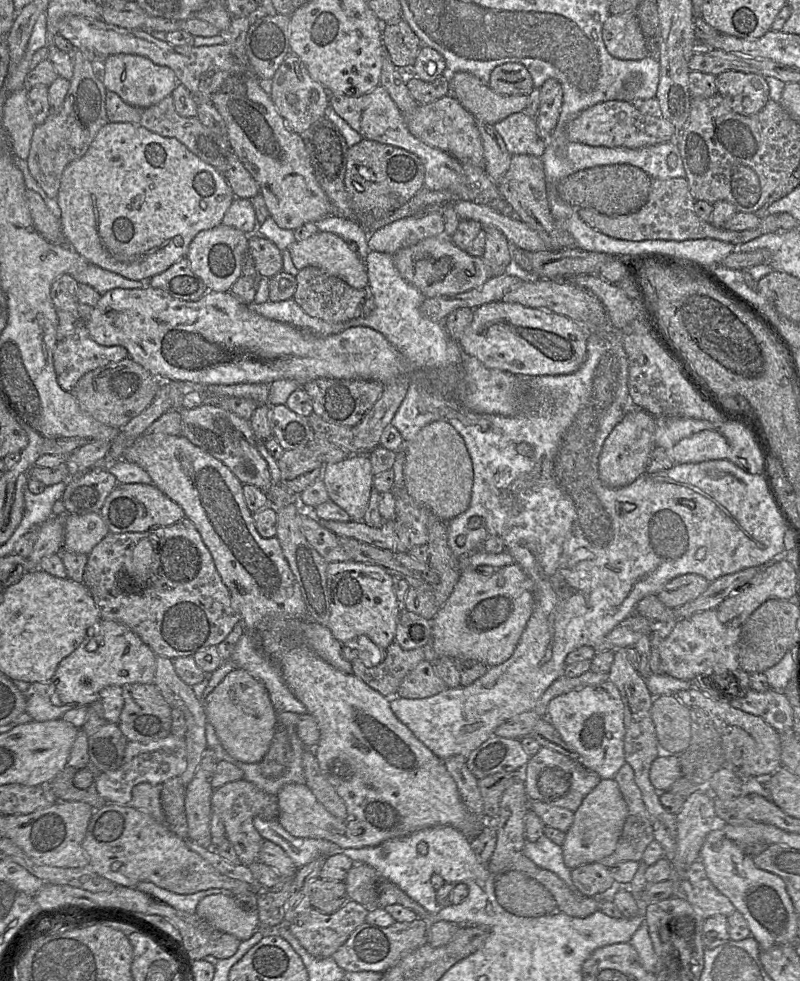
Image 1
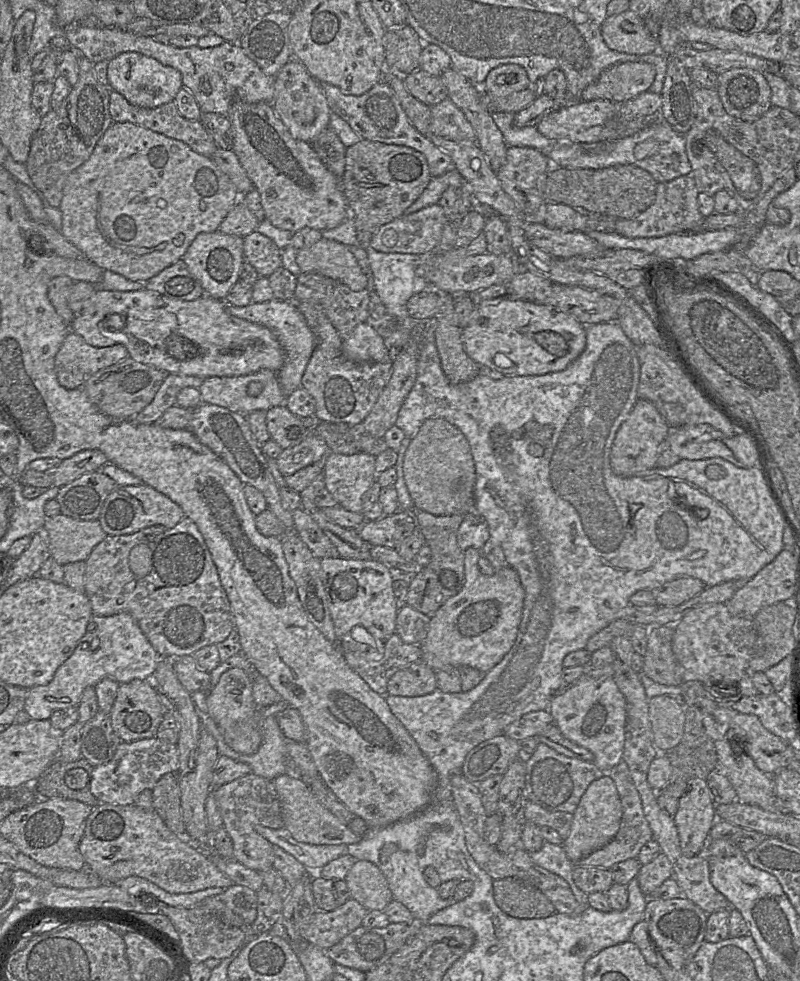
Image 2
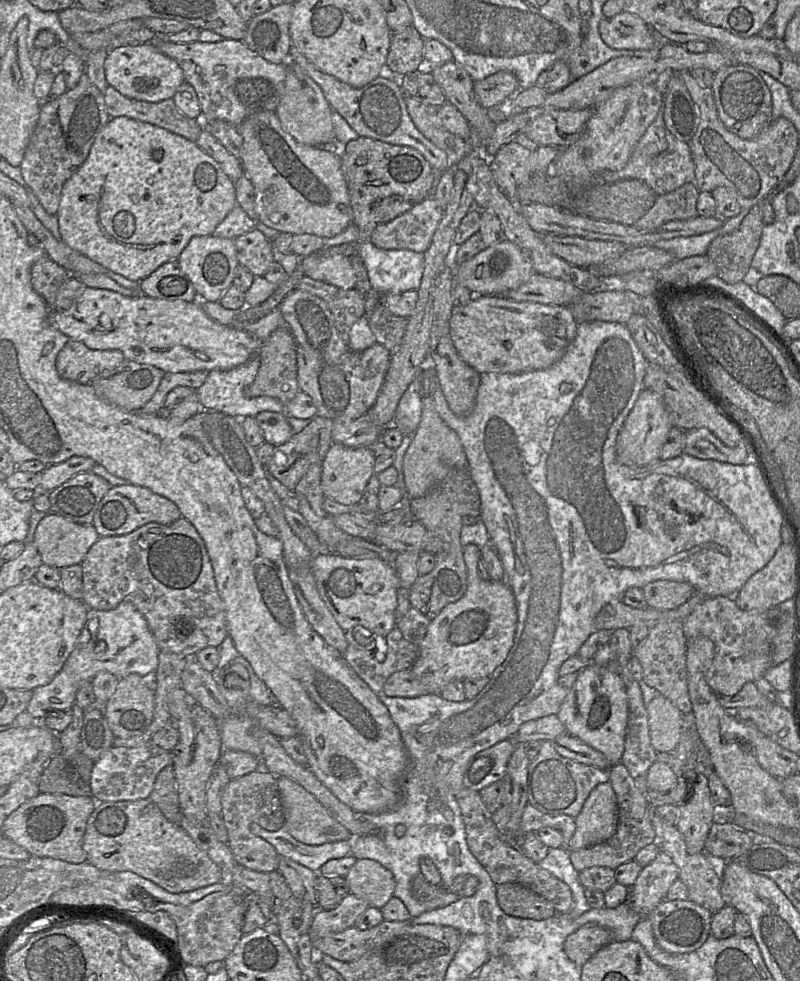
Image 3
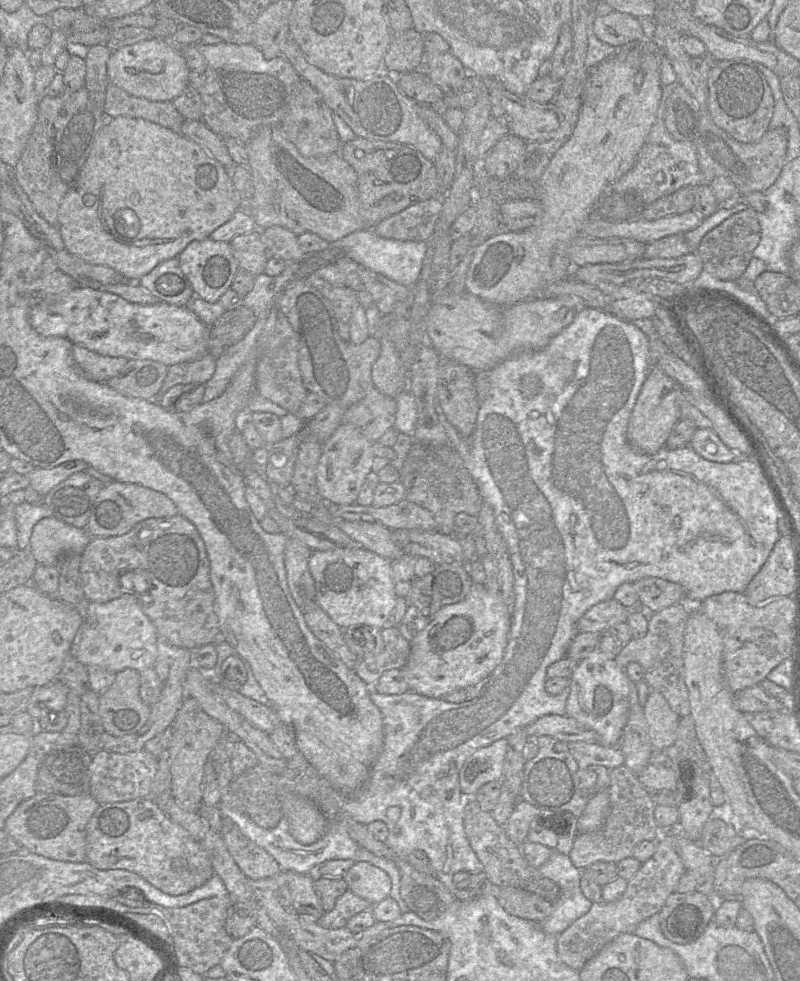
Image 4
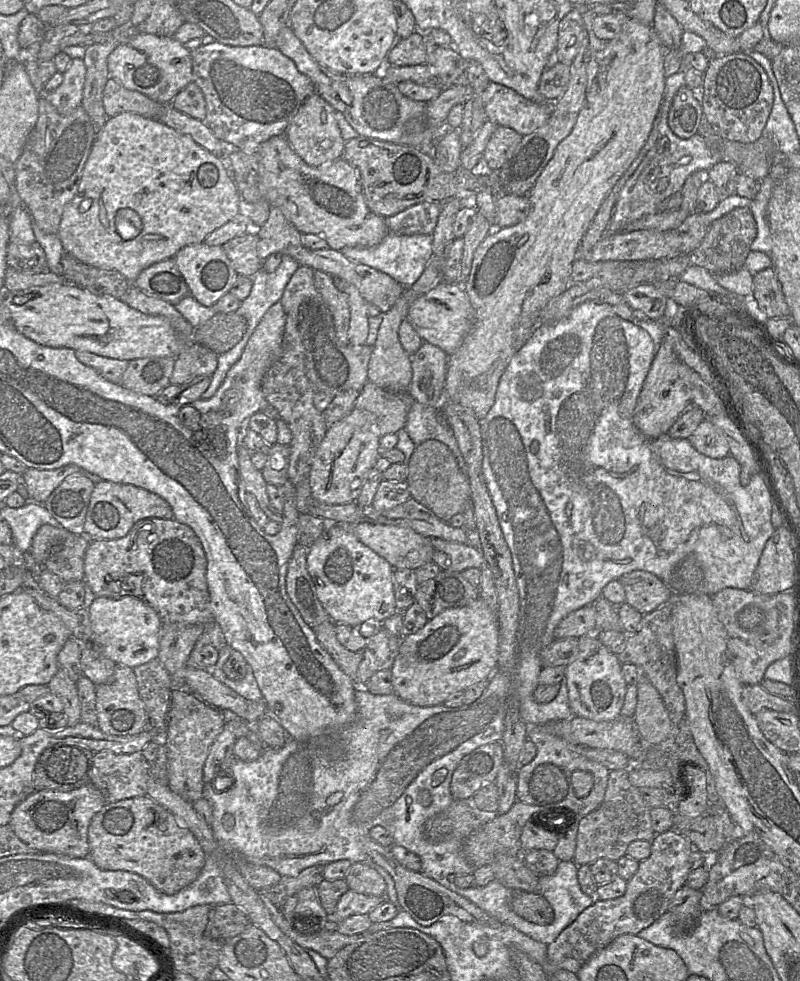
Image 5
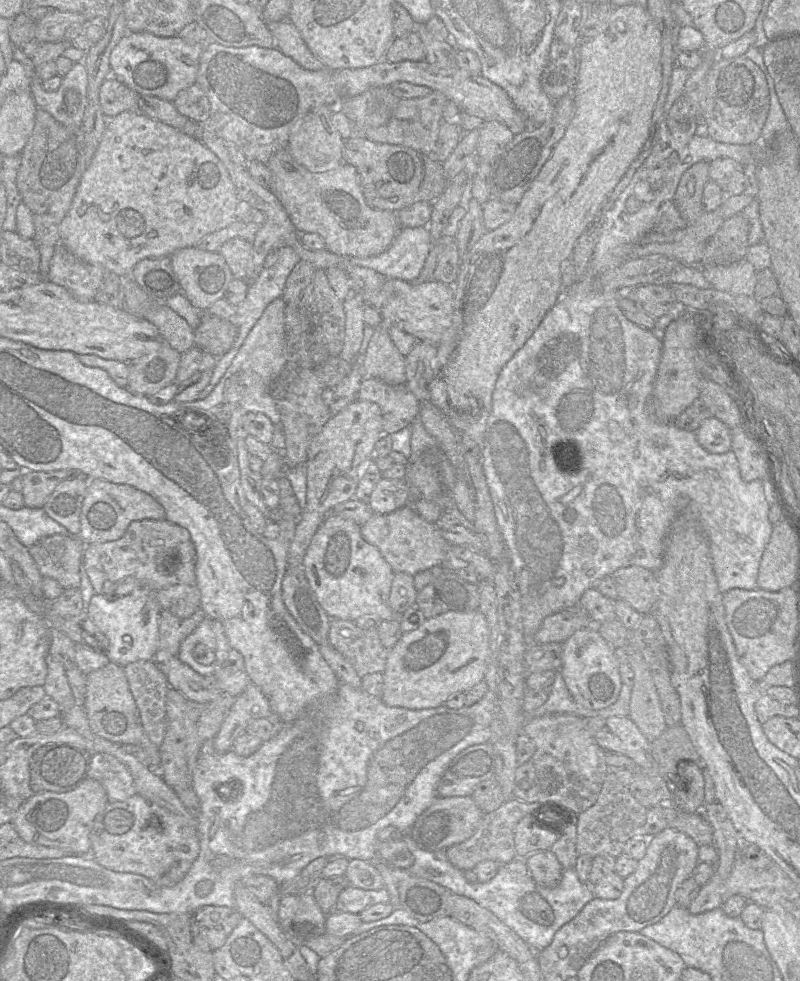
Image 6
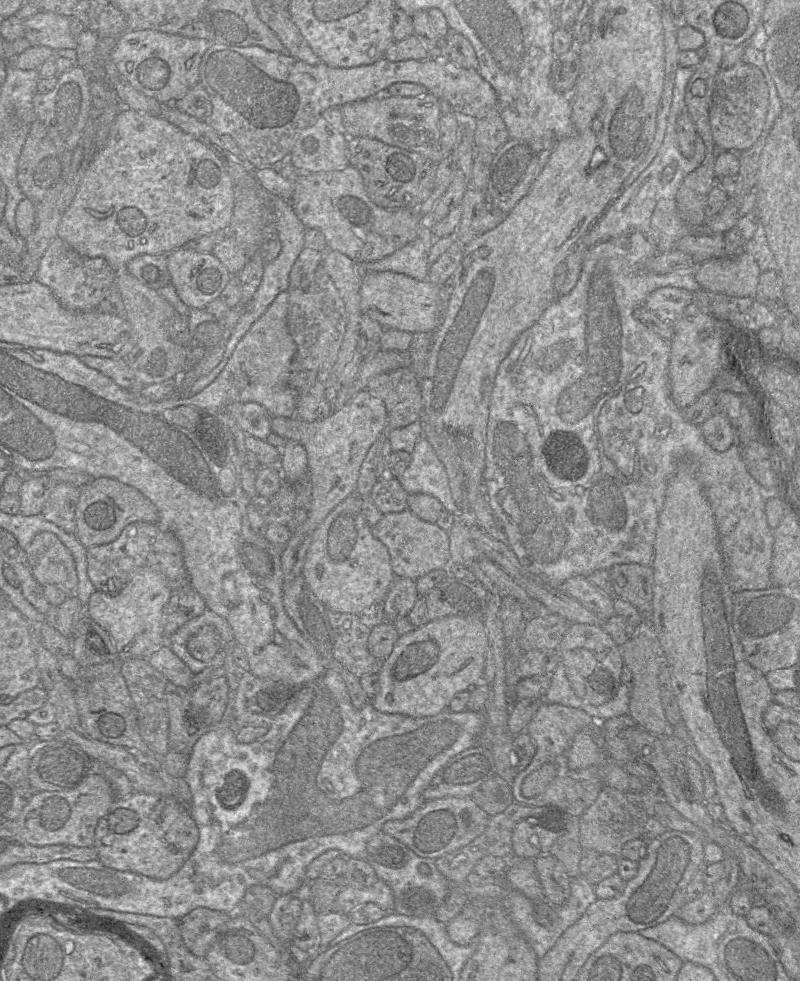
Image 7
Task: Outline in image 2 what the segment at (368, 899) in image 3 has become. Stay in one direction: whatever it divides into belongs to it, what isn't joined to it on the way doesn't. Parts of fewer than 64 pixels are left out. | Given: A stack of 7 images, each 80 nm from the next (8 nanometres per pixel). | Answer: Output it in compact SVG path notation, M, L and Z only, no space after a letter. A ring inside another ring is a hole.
M356 861L344 881L350 898L356 900L367 911L383 911L393 900L385 876L369 861Z

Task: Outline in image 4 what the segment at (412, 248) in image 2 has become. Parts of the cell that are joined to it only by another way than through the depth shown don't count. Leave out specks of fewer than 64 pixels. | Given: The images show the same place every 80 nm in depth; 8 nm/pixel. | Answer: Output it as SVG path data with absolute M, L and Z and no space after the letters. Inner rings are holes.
M442 197L415 203L375 227L377 235L401 241L428 241L435 232L443 208Z

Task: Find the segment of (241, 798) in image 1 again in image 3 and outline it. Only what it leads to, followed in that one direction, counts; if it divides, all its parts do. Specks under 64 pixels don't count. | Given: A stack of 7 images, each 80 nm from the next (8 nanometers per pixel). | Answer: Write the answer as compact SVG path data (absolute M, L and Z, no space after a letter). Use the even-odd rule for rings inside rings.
M260 766L257 771L230 780L222 794L221 806L221 817L228 832L227 846L236 865L262 873L277 871L280 856L275 851L275 848L250 831L251 824L257 824L267 831L277 831L283 827L284 813L277 787L277 777Z

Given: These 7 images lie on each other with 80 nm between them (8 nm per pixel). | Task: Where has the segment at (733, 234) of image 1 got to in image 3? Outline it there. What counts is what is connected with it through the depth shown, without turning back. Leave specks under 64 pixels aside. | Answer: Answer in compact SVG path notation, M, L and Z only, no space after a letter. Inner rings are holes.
M695 182L656 198L653 206L633 225L639 230L654 230L673 220L686 220L698 215L696 202L700 191Z

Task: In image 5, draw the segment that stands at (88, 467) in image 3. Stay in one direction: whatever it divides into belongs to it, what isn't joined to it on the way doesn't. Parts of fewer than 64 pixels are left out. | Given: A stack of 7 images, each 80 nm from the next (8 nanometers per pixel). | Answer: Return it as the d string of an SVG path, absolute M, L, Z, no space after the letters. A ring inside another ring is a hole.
M69 464L53 470L27 469L23 473L29 498L27 501L44 503L58 485L68 476L81 474L82 468Z

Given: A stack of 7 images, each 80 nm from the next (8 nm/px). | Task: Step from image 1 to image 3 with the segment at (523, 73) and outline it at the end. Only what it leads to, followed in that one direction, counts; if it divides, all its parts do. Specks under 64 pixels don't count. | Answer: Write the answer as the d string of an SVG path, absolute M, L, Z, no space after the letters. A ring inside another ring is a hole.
M499 71L483 80L474 81L476 99L486 109L508 102L519 90L518 80L510 71Z

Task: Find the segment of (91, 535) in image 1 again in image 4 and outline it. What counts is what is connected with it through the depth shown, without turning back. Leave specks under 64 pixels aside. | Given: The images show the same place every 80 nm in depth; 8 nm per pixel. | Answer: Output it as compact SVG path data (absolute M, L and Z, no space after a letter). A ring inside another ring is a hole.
M51 516L34 526L30 550L39 565L57 565L64 555L82 555L91 540L92 536L86 529L76 528Z

